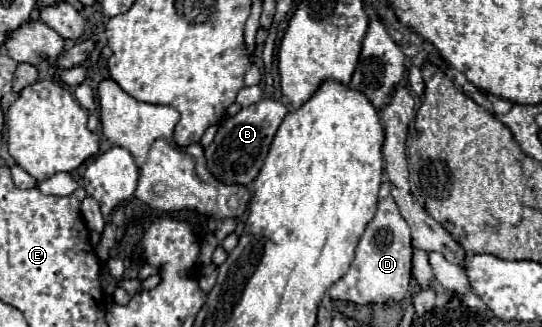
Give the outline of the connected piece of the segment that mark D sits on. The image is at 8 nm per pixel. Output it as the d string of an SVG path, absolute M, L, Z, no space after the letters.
M383 181L379 191L377 213L373 221L367 225L357 245L351 269L337 283L333 283L333 287L327 293L331 295L331 299L351 301L355 305L401 301L407 295L409 279L411 279L411 231L389 193L389 183Z

